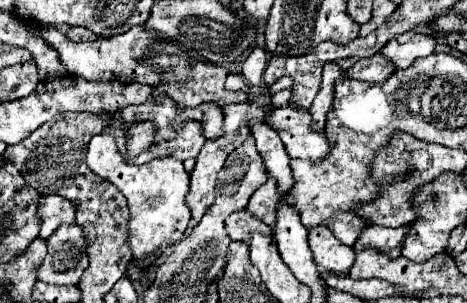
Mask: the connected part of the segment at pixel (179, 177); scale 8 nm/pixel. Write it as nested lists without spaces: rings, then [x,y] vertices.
[[[95,135],[91,139],[87,149],[87,165],[95,175],[111,181],[127,199],[127,207],[131,211],[129,245],[133,251],[133,261],[127,267],[127,275],[131,281],[139,281],[149,273],[149,269],[139,269],[139,263],[145,257],[153,253],[159,255],[163,253],[163,249],[175,245],[189,225],[189,209],[185,205],[189,191],[189,173],[175,157],[159,157],[145,165],[125,161],[117,151],[113,135]]]

